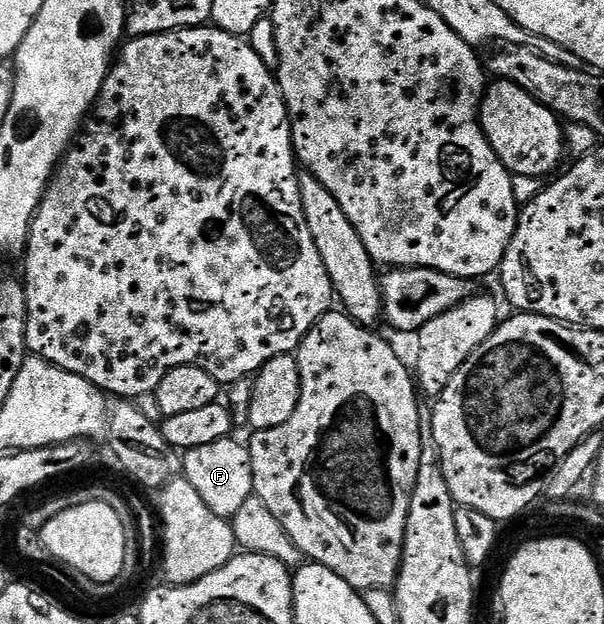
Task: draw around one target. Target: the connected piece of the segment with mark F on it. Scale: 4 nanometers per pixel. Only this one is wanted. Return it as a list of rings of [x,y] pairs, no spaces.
[[[236,438],[220,439],[215,445],[202,445],[183,455],[183,477],[203,497],[207,509],[219,517],[232,520],[248,499],[254,498],[253,474],[249,448],[244,442],[236,443]]]

